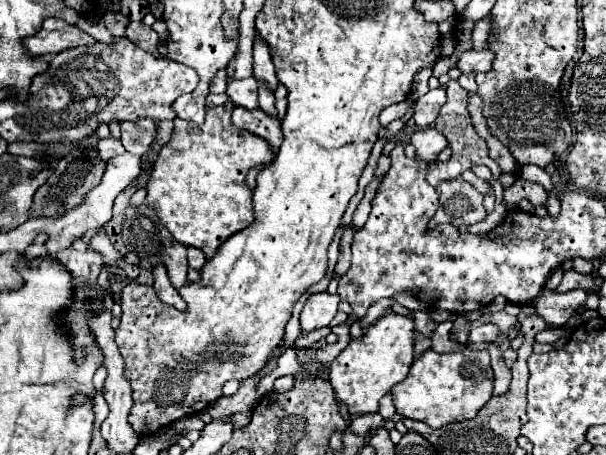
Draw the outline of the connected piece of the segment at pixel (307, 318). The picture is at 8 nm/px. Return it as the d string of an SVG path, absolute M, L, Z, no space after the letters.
M331 293L311 295L301 311L301 329L315 331L327 327L337 313L337 305L339 305L339 295L331 295Z

